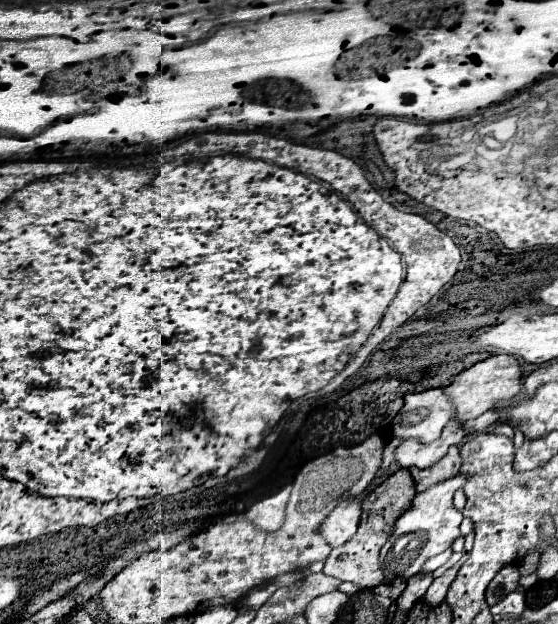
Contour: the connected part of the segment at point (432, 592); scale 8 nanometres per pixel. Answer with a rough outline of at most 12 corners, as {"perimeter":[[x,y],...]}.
{"perimeter":[[465,540],[465,552],[455,566],[437,576],[423,596],[427,604],[437,606],[445,598],[461,564],[467,560],[473,540]]}

